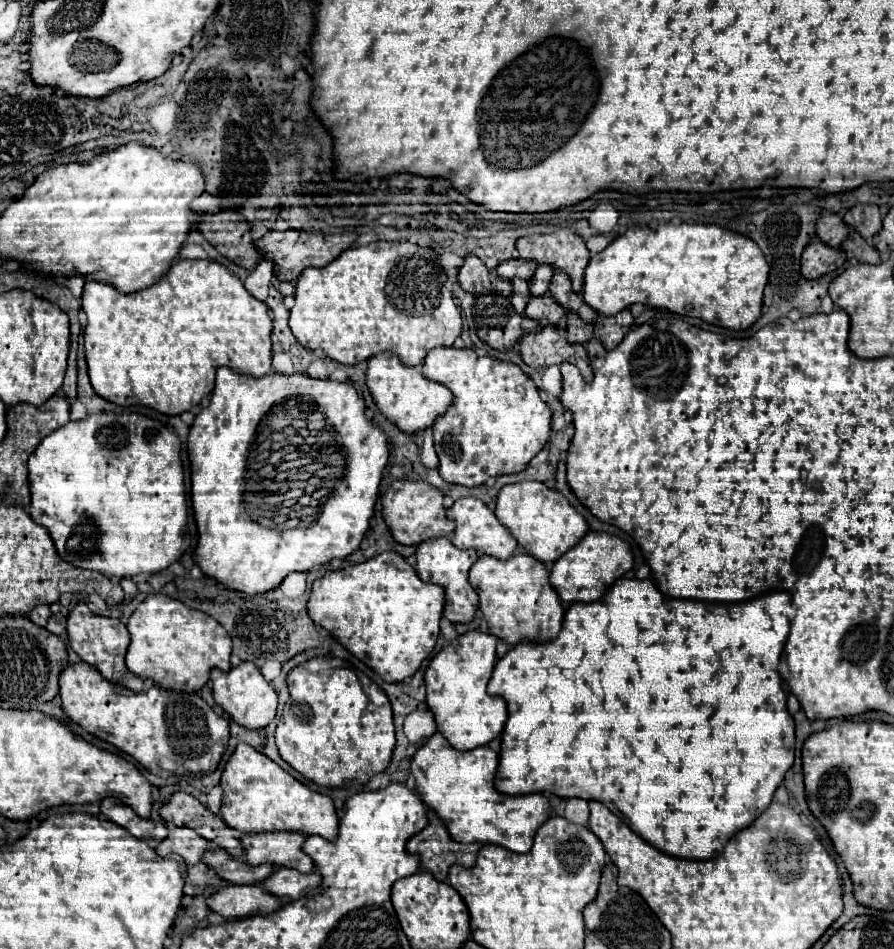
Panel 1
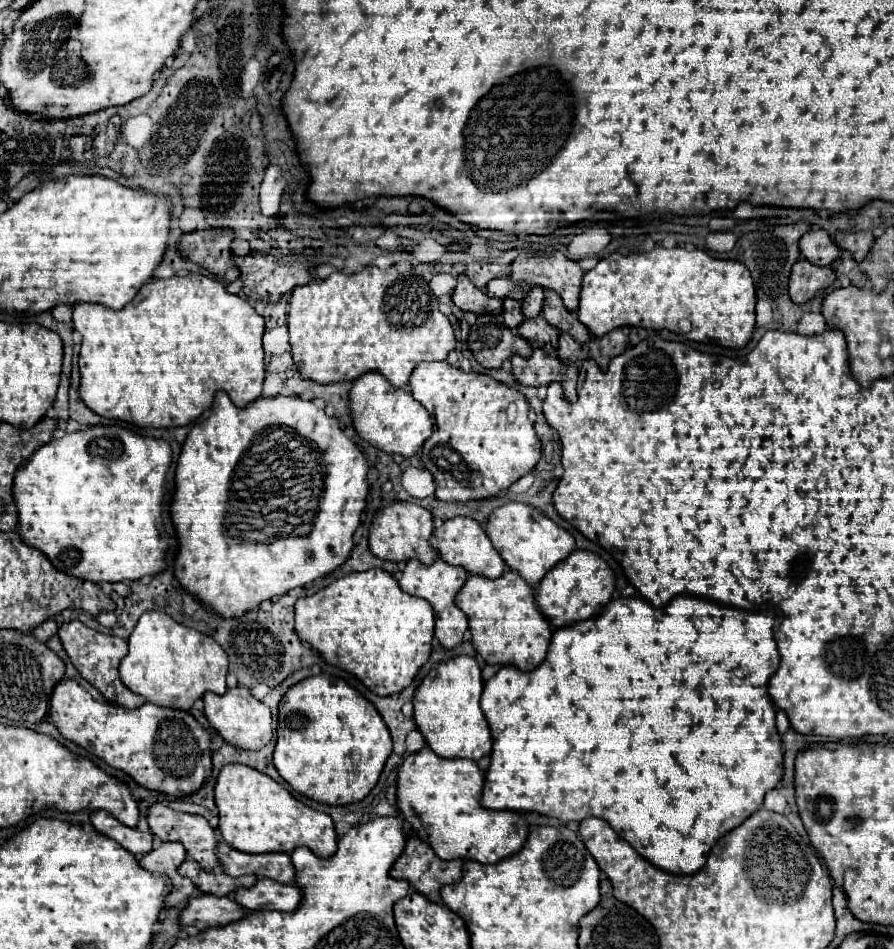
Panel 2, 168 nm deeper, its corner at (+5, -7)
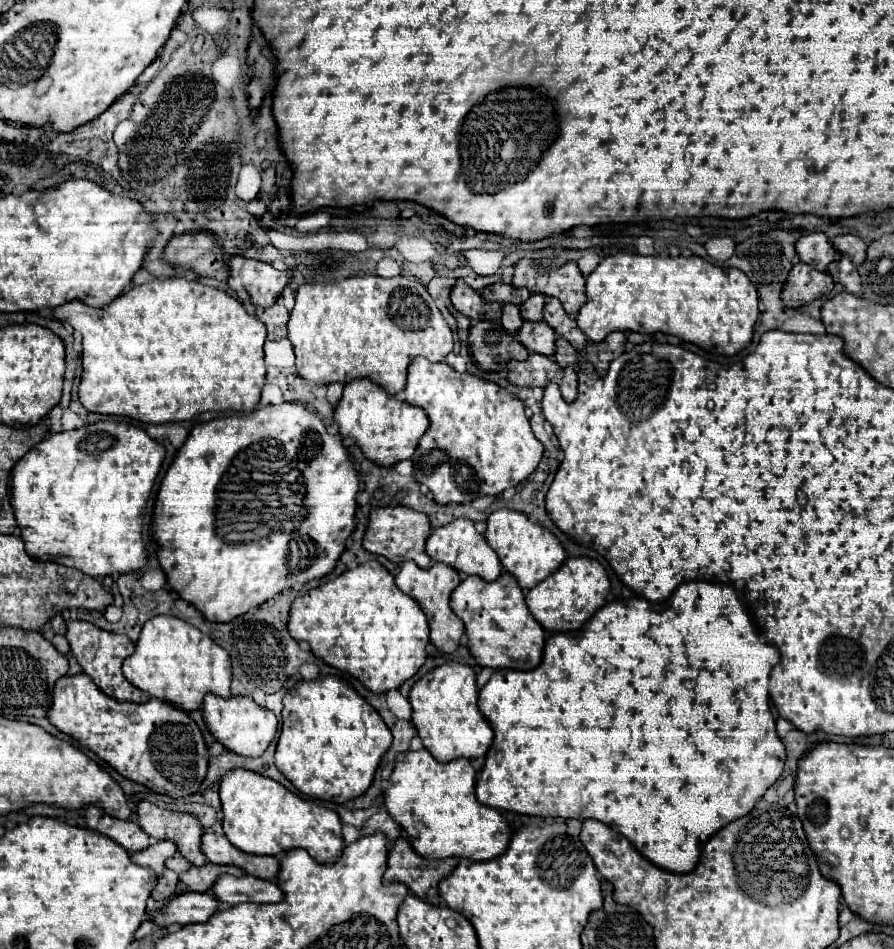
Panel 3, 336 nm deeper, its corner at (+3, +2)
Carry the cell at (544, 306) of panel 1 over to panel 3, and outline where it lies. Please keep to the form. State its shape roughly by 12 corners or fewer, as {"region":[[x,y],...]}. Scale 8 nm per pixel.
{"region":[[525,322],[517,340],[533,354],[553,356],[555,332]]}

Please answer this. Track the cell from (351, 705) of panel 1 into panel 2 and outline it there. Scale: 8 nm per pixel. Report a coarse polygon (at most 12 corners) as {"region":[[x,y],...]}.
{"region":[[343,679],[283,695],[273,765],[297,793],[361,801],[391,735]]}

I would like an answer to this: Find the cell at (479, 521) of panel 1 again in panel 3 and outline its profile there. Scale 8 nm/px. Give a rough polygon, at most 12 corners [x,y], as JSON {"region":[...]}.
{"region":[[467,518],[435,528],[427,554],[493,582],[501,562]]}

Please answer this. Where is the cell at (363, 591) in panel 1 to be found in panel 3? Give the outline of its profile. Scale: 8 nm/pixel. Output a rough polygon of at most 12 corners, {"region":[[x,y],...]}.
{"region":[[377,560],[295,598],[289,634],[375,694],[423,666],[427,616]]}

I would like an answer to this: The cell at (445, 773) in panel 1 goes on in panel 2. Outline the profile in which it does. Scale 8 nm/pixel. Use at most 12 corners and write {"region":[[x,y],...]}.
{"region":[[423,747],[397,807],[441,859],[499,863],[529,823],[481,805],[475,761]]}

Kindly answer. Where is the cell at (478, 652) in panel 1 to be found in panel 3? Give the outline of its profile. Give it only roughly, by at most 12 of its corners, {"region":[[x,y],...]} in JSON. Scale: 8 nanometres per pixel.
{"region":[[447,662],[415,682],[411,722],[439,762],[485,756],[493,730],[475,672]]}

